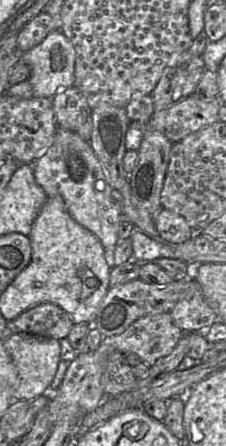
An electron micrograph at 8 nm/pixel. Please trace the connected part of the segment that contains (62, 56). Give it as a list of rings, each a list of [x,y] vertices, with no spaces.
[[[55,29],[40,44],[20,55],[30,68],[28,81],[36,97],[53,98],[59,91],[73,86],[75,80],[75,50],[69,39]]]

